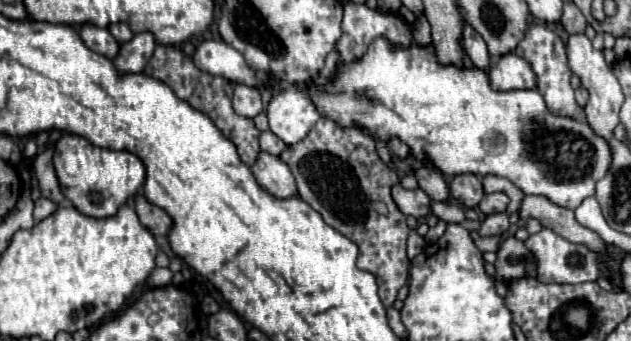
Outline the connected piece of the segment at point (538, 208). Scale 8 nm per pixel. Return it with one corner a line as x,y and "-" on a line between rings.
524,196
522,206
520,206
520,218
536,218
542,222
544,228
554,230
562,238
576,242
576,244
586,244
594,252
604,252
606,242
592,230
584,228
582,224
576,222
574,212
562,206
552,204
544,196

